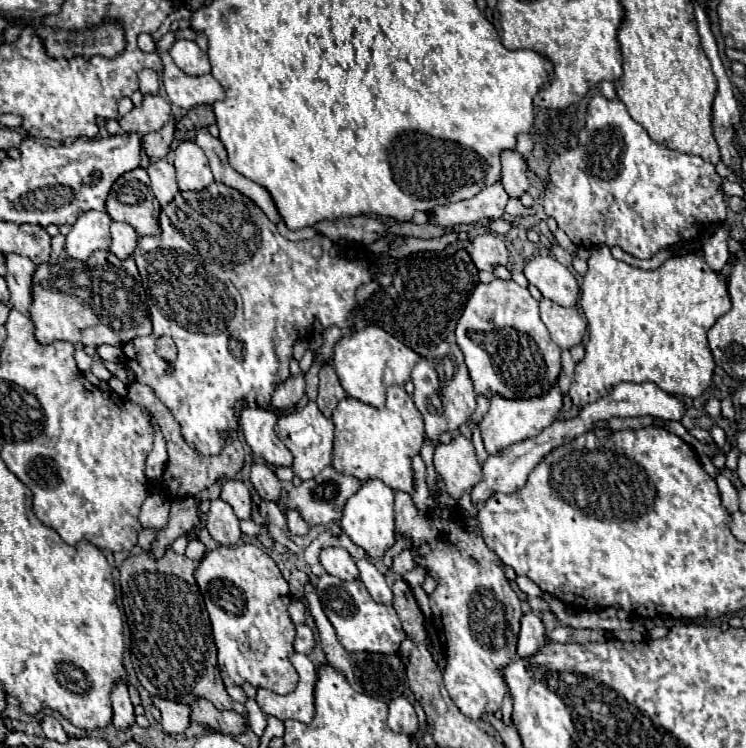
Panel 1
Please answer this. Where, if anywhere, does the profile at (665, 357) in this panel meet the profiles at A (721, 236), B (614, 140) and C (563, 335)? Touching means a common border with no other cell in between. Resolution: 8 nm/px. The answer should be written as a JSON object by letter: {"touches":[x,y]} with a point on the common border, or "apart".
{"A":{"touches":[708,264]},"B":{"touches":[601,243]},"C":{"touches":[585,320]}}

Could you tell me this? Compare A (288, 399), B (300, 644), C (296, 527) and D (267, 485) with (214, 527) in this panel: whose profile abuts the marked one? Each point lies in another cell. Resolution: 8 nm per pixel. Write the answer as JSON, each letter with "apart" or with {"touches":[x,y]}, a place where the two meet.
{"A":"apart","B":"apart","C":"apart","D":"apart"}

